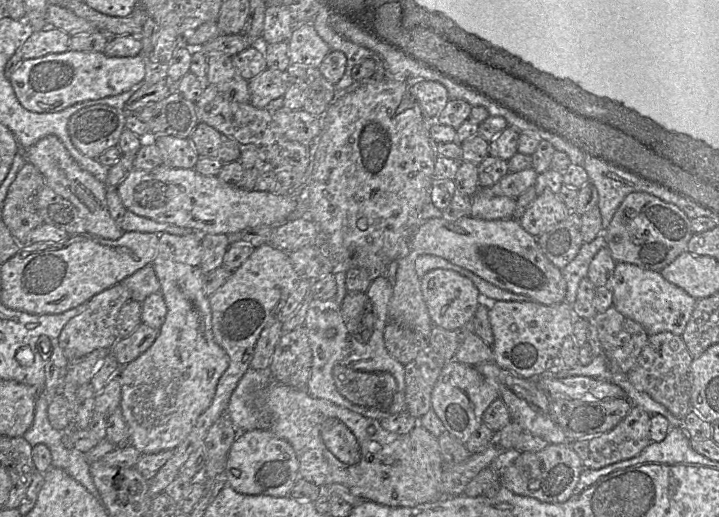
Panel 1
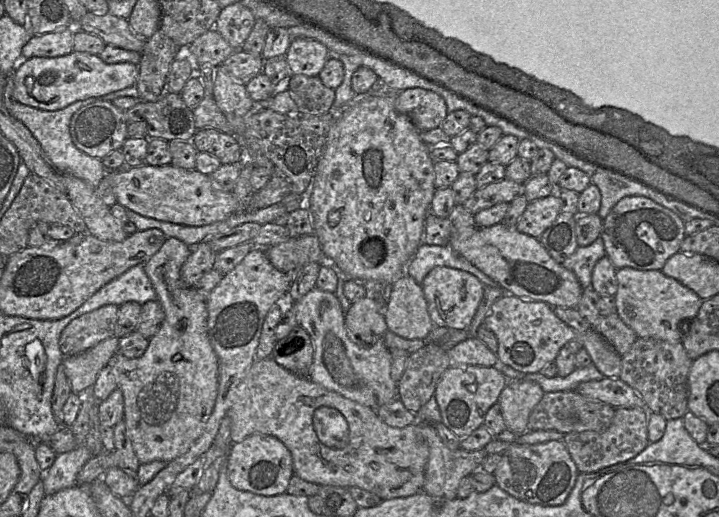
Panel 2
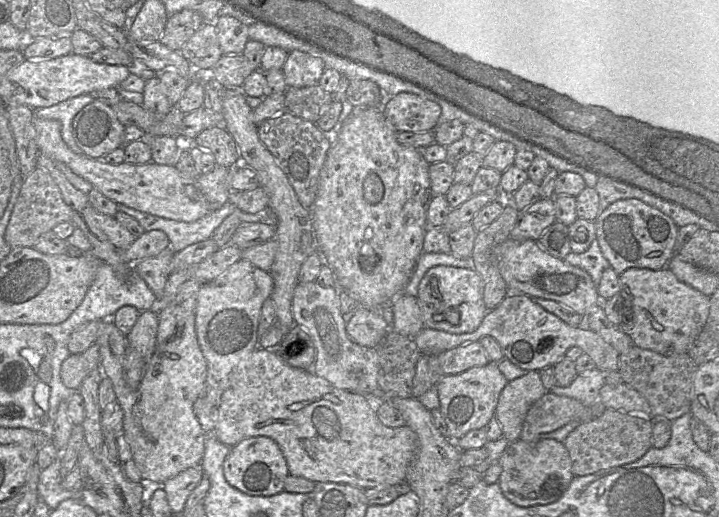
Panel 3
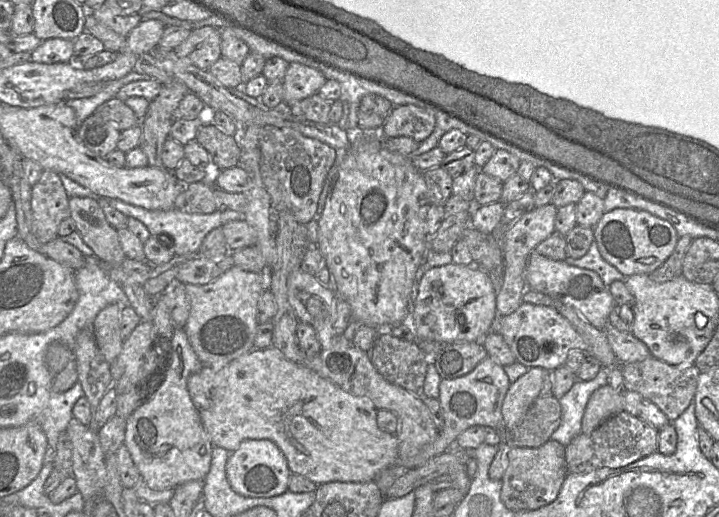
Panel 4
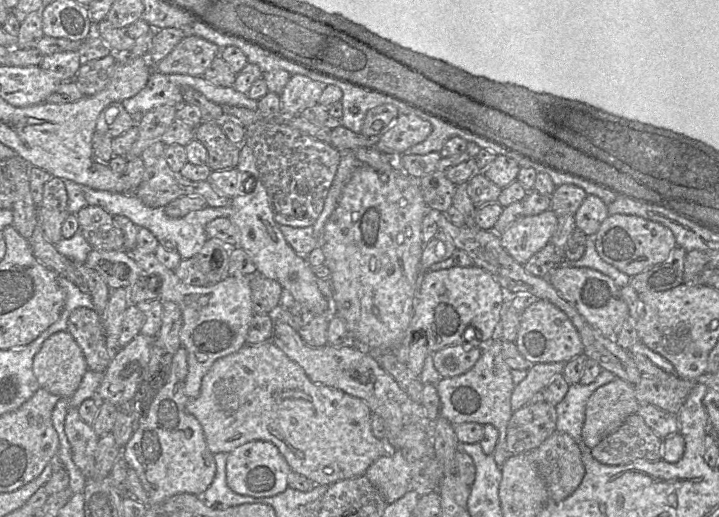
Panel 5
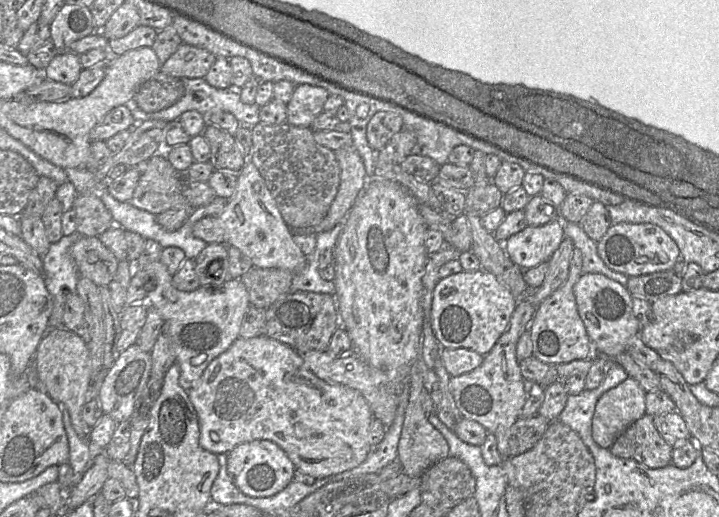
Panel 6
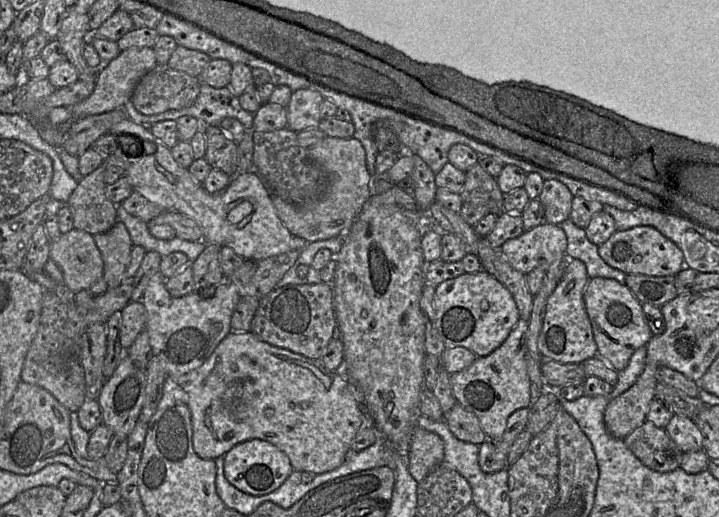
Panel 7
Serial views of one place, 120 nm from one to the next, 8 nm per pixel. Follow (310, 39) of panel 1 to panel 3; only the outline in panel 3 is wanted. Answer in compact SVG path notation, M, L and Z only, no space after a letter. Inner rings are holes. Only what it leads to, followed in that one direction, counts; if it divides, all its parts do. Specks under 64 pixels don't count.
M294 50L288 53L282 72L288 88L301 88L318 84L325 69L318 57Z

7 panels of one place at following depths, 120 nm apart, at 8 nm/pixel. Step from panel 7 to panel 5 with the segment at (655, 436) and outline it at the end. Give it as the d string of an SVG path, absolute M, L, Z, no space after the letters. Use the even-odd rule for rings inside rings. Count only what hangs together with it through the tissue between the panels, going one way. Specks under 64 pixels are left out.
M638 414L627 417L612 434L591 449L592 457L605 465L626 465L635 460L662 459L663 439Z

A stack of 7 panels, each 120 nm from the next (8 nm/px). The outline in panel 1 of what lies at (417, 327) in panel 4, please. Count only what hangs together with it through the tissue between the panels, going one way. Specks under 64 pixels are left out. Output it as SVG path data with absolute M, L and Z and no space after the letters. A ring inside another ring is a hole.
M434 269L427 272L420 281L423 299L434 326L447 330L458 329L472 320L482 302L481 294L474 283L453 270Z

